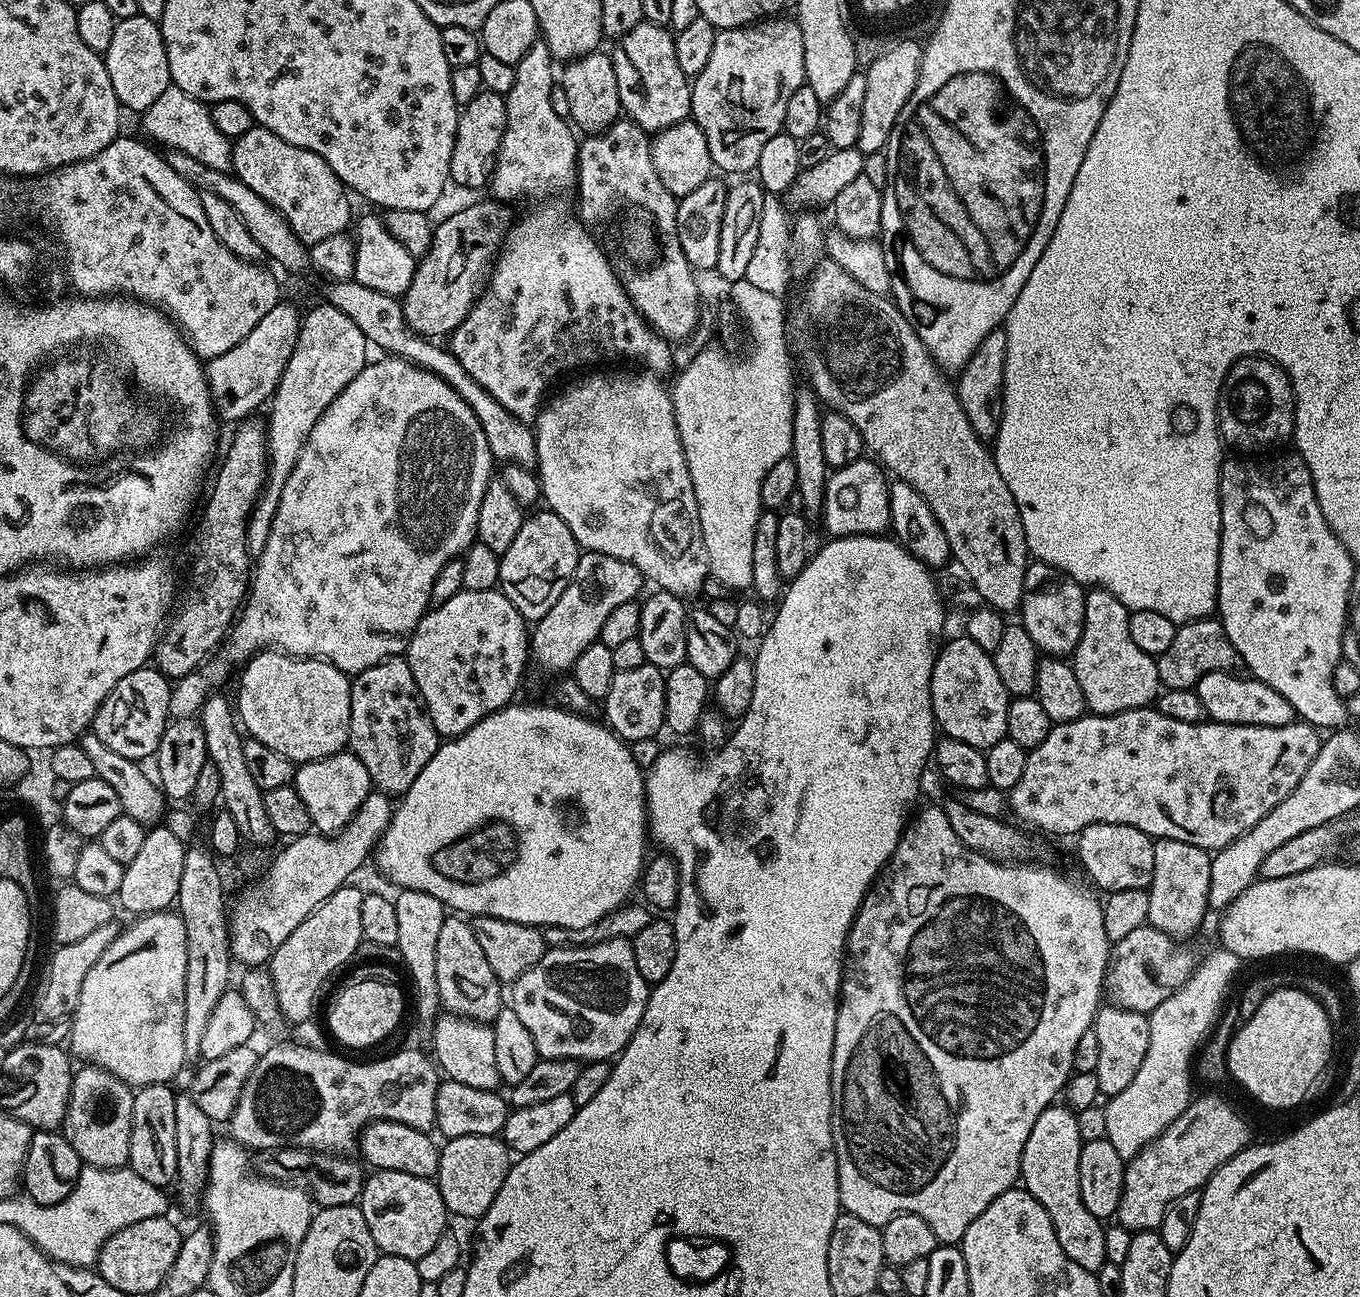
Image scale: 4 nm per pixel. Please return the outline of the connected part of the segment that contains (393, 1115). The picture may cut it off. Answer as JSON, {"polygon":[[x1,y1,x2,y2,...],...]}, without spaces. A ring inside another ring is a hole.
{"polygon":[[276,1044,257,1055,254,1070,250,1070,250,1078,246,1078,242,1094,238,1094,238,1102,226,1128,232,1131,229,1132,231,1139,257,1153,286,1148,311,1148,314,1152,348,1154,357,1147,358,1137,364,1128,376,1120,398,1122,428,1132,436,1123,436,1099,442,1076,433,1057,425,1052,404,1048,393,1056,359,1064,356,1060,343,1060,332,1052,307,1048,304,1044]]}

